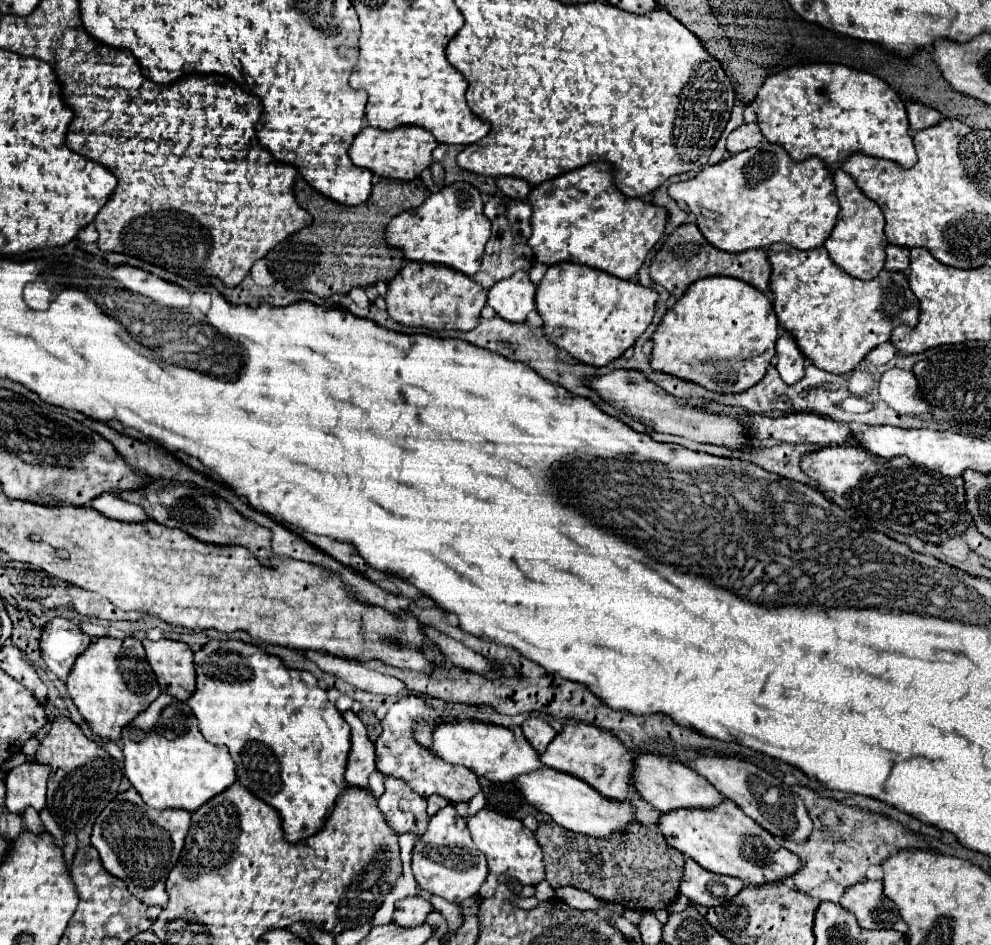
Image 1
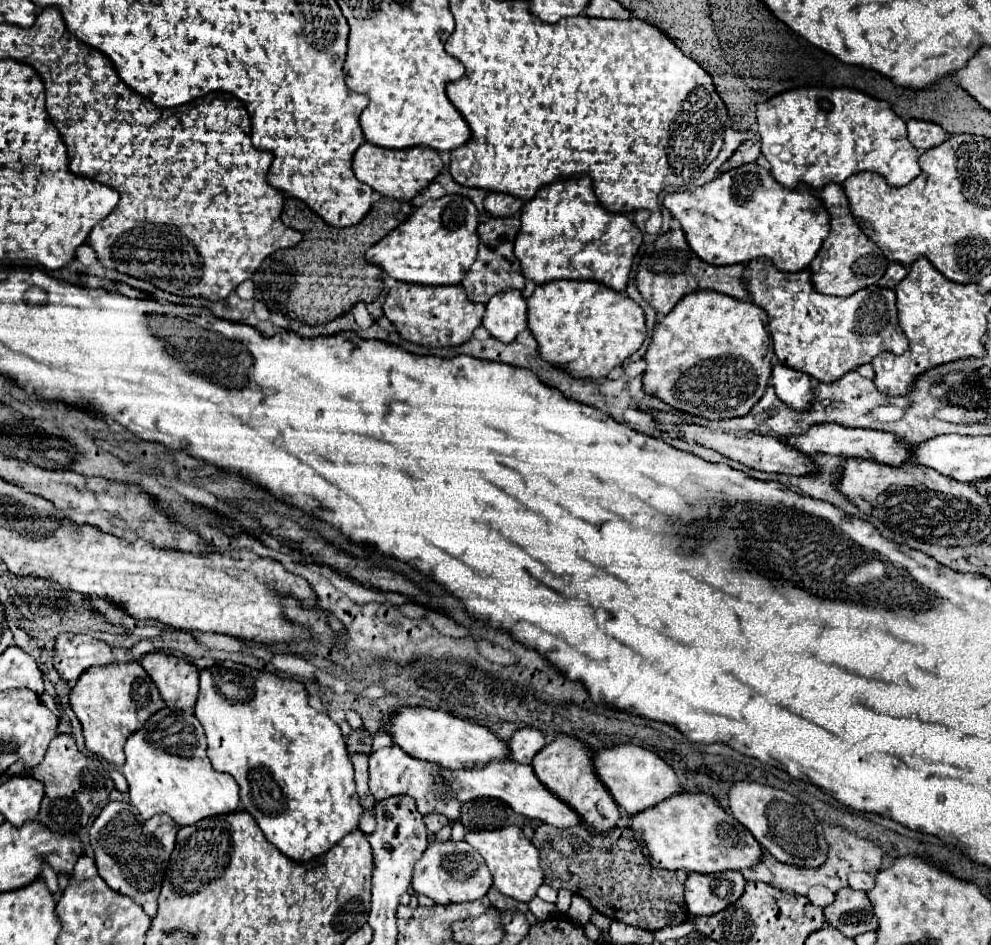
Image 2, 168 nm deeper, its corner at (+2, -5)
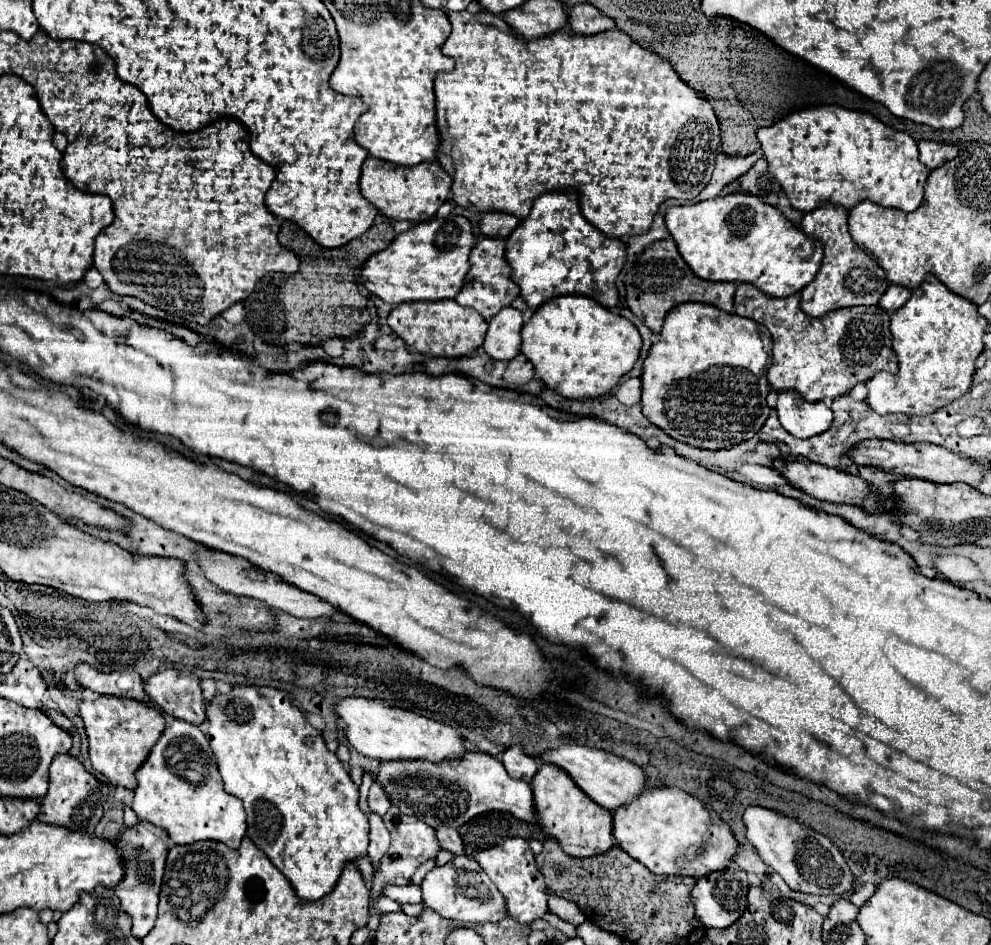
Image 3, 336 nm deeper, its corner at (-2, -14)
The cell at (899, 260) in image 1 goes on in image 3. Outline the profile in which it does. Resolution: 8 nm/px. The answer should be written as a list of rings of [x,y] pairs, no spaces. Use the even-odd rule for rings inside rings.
[[[890,285],[886,289],[886,293],[880,297],[880,307],[884,307],[886,311],[896,311],[898,307],[902,307],[908,299],[910,299],[912,291],[906,289],[906,287],[900,287],[900,285]]]

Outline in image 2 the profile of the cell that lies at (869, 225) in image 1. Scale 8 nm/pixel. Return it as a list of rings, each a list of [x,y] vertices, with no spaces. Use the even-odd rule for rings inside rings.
[[[840,184],[824,186],[818,192],[818,198],[820,202],[826,204],[826,212],[830,214],[830,236],[824,240],[818,256],[810,264],[814,290],[828,296],[852,296],[856,290],[874,286],[884,276],[888,260],[884,258],[882,250],[874,242],[870,242],[854,222],[842,186]]]

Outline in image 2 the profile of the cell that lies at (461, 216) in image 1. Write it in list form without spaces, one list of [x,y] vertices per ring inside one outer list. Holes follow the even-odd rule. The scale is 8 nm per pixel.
[[[444,196],[424,202],[394,232],[366,252],[366,262],[380,266],[390,278],[406,284],[460,284],[478,252],[478,212],[464,196]]]

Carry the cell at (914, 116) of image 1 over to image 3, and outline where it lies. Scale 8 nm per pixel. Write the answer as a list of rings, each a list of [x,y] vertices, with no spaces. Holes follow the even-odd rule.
[[[918,141],[918,151],[920,151],[920,161],[928,169],[940,167],[942,163],[958,155],[956,145],[946,145],[946,143],[936,143],[936,141]]]

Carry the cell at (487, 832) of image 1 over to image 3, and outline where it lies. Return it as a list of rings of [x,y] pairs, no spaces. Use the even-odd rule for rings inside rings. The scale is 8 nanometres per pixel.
[[[520,837],[506,839],[502,845],[478,851],[474,859],[484,867],[492,883],[506,897],[506,909],[510,915],[514,915],[514,919],[522,919],[522,923],[532,923],[534,919],[540,919],[548,911],[546,905],[548,893],[546,893],[544,875],[538,871],[534,863],[534,853],[526,839]]]

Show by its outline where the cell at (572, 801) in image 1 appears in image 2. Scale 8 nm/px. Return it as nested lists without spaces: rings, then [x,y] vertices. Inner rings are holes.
[[[512,758],[506,762],[488,762],[486,766],[478,766],[470,770],[440,768],[440,776],[446,782],[446,794],[454,794],[460,802],[468,802],[476,798],[496,798],[496,800],[506,802],[516,814],[522,814],[526,818],[536,818],[540,822],[546,822],[558,828],[580,826],[578,814],[574,814],[574,810],[570,810],[568,804],[560,802],[548,788],[542,786],[532,766],[514,762]]]

